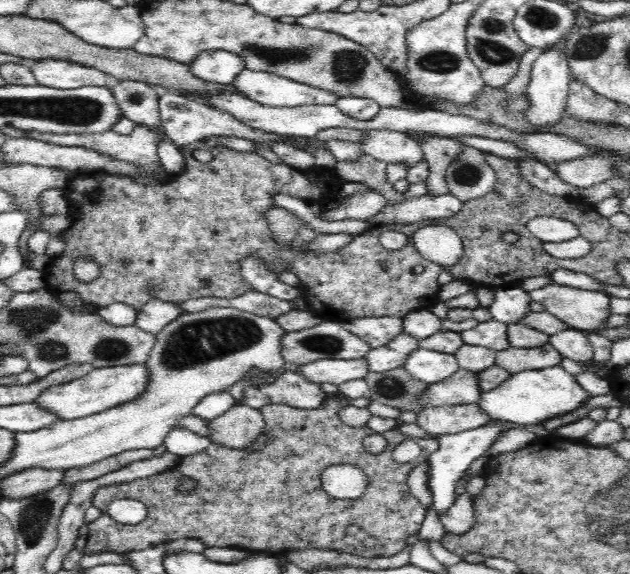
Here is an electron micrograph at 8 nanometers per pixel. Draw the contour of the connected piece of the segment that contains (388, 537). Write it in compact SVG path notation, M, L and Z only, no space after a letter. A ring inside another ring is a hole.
M331 395L323 400L323 404L319 406L319 408L314 409L301 409L295 408L293 406L289 406L287 404L267 404L267 406L263 406L260 409L261 414L263 415L265 421L265 430L263 433L266 434L268 438L270 438L270 444L261 452L253 452L252 450L243 450L242 452L233 451L231 448L223 447L217 444L211 444L209 448L203 450L203 452L197 452L197 454L191 454L189 456L180 457L179 462L175 464L175 468L171 468L171 470L167 470L167 472L159 472L159 474L155 474L155 476L149 476L149 478L139 478L139 480L133 480L133 482L123 482L123 484L111 484L111 486L101 486L97 492L95 492L92 500L92 504L95 505L100 510L99 518L96 518L93 522L89 522L89 524L85 524L85 527L88 529L88 535L86 536L86 545L84 546L85 554L101 554L101 552L116 552L125 554L125 552L133 552L143 549L148 549L158 544L164 543L165 541L174 541L182 538L190 538L190 539L199 539L205 543L205 546L215 548L218 546L219 548L225 548L225 546L229 547L240 547L241 549L250 549L257 552L265 551L271 554L282 554L285 551L296 551L309 549L313 547L314 549L325 549L325 550L334 550L342 553L351 553L358 557L365 558L375 558L375 557L387 557L393 556L395 554L399 554L405 546L407 546L407 537L410 534L416 534L421 528L421 523L425 518L426 510L417 497L410 491L409 485L407 485L407 476L413 467L416 464L425 464L428 462L428 456L437 448L439 448L439 440L438 438L416 438L419 447L421 447L421 456L414 462L407 462L407 464L399 464L393 460L392 454L393 450L397 448L399 444L410 440L409 436L405 436L405 434L401 434L399 432L398 427L393 428L393 430L387 430L387 432L383 432L382 435L387 440L387 447L380 454L372 454L365 450L365 446L363 446L363 439L367 436L371 436L375 433L370 428L366 426L349 426L345 422L343 422L338 417L338 412L345 405L349 405L346 400L339 400L336 395ZM334 464L353 464L367 475L369 478L369 486L367 486L367 490L365 490L365 494L361 496L361 498L351 498L351 500L343 500L341 498L333 498L329 496L323 490L322 480L320 476L322 475L322 471L325 470L328 466ZM181 478L190 478L196 482L196 487L190 493L182 493L179 491L179 484L181 484ZM121 498L129 498L131 500L138 500L142 502L147 507L148 513L145 517L145 520L139 522L139 524L119 524L117 521L111 518L111 515L108 513L108 505L111 504L114 500ZM368 536L374 536L377 538L377 543L374 548L367 549L365 545L363 545L363 540Z

